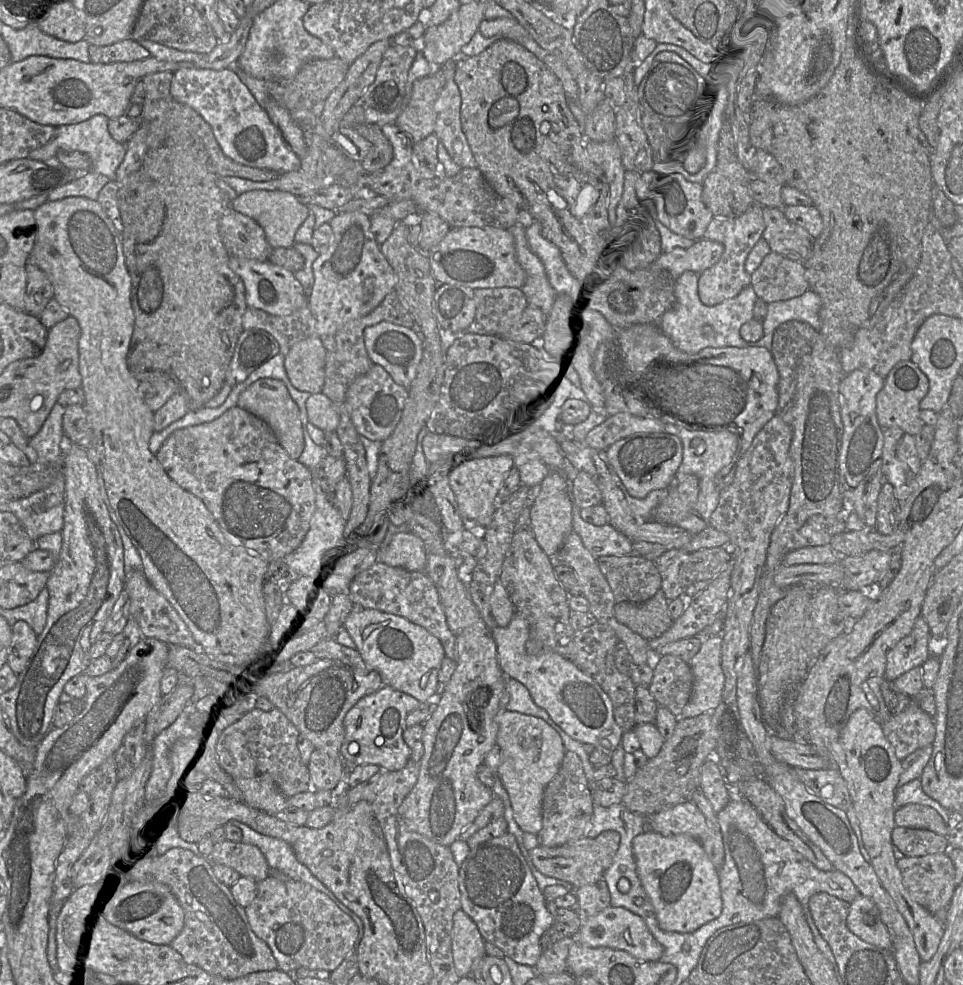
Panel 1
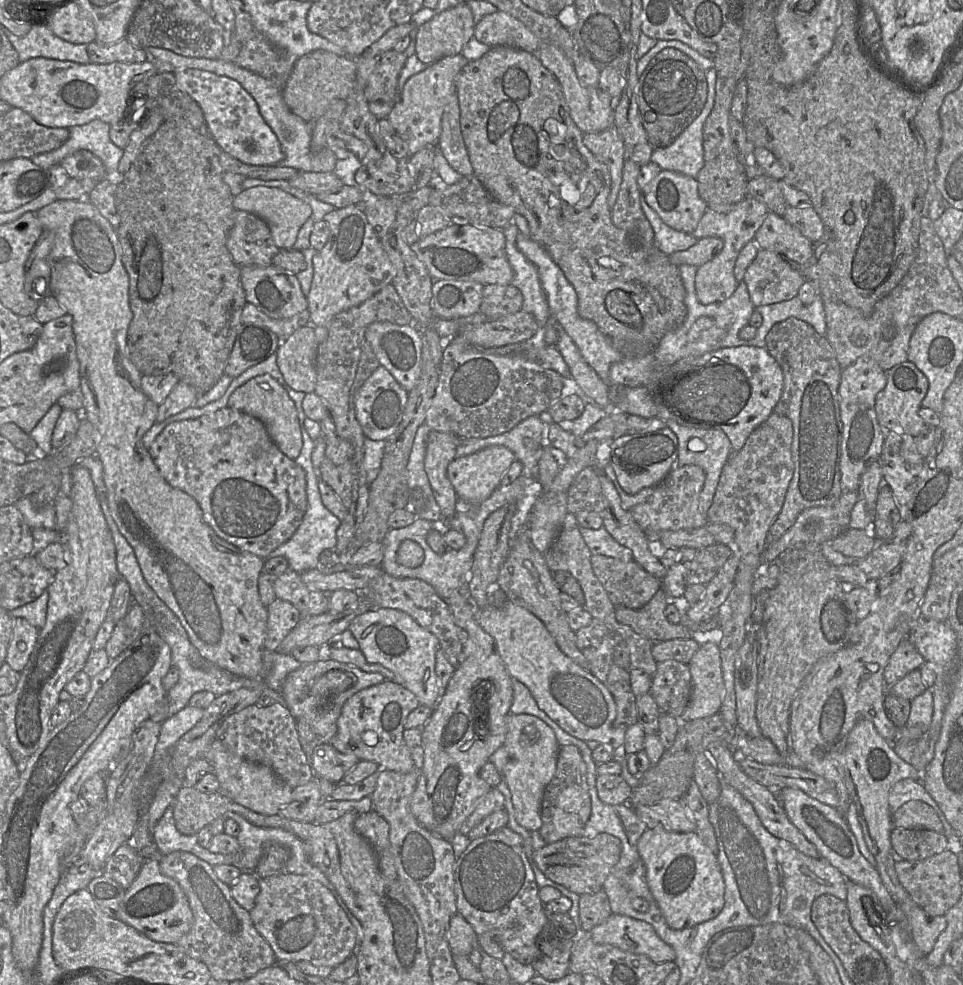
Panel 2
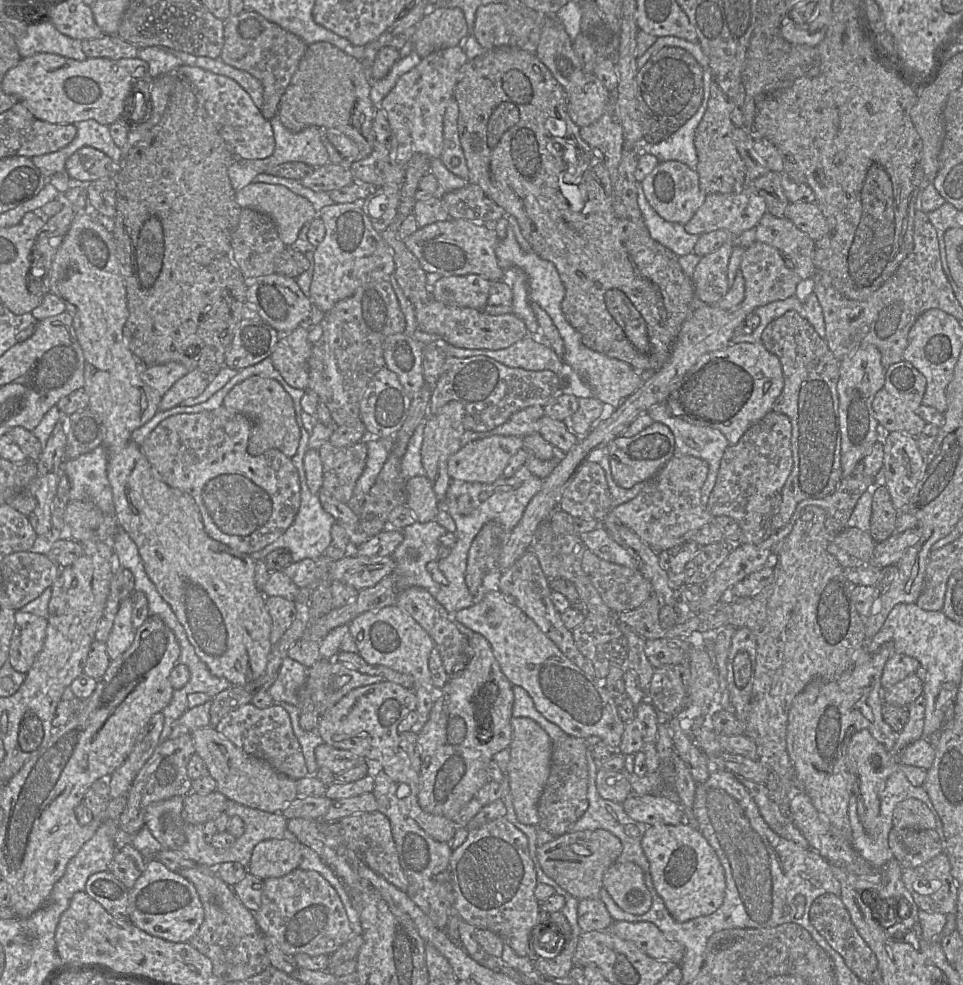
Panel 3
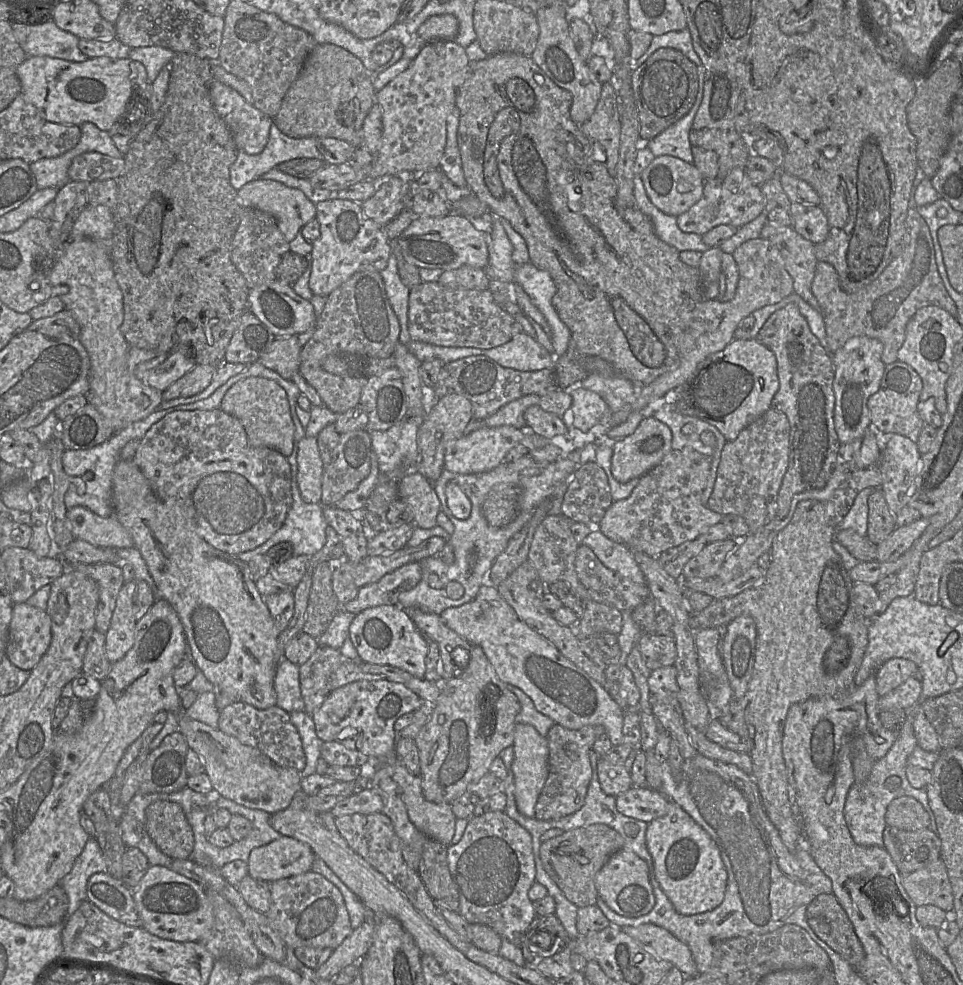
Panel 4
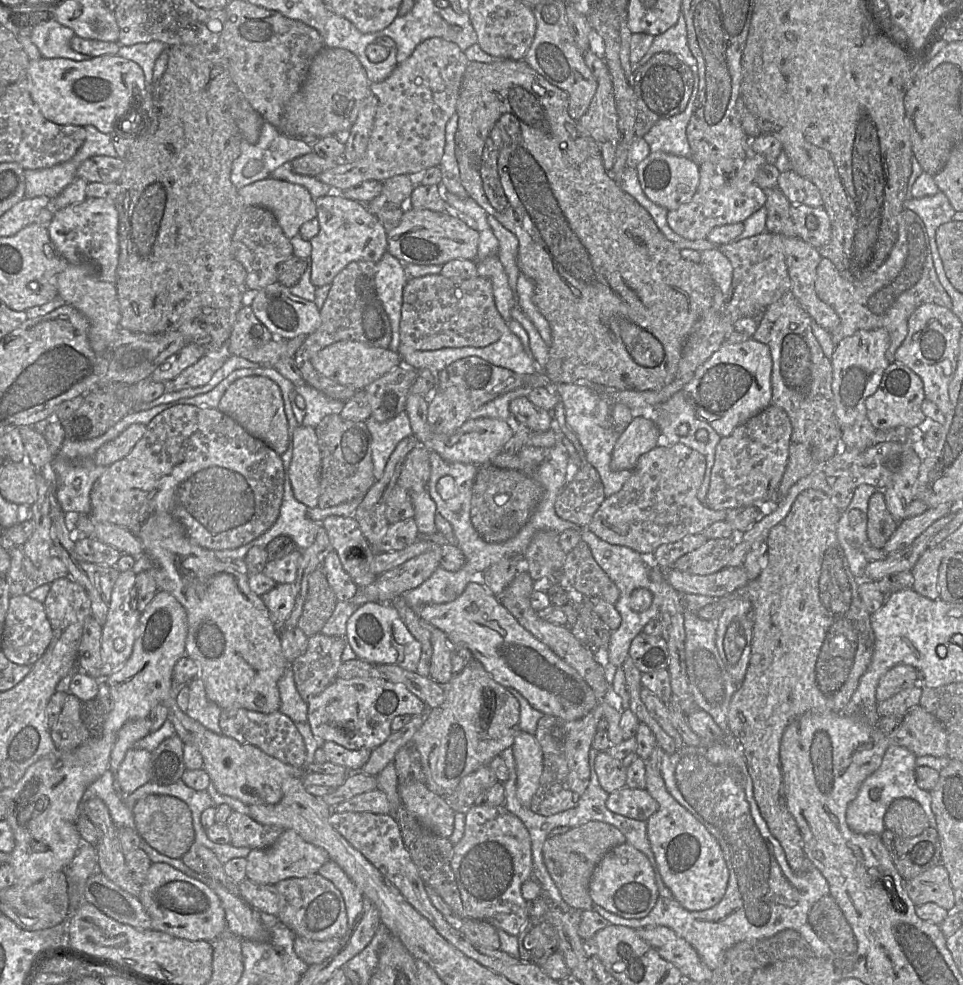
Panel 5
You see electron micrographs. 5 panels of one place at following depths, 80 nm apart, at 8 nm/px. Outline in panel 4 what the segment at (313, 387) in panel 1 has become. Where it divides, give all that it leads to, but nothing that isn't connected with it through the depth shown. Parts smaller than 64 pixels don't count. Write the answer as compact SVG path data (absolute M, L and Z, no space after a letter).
M298 335L276 337L258 362L284 379L292 380L293 375L299 372L301 349Z

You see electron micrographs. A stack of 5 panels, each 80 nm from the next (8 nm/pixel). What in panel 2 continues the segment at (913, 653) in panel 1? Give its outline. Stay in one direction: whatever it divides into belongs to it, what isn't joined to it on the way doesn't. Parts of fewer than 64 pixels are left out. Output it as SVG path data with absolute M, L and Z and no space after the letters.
M904 638L890 656L884 669L883 677L887 687L893 685L910 671L919 669L925 659L918 652L914 644Z

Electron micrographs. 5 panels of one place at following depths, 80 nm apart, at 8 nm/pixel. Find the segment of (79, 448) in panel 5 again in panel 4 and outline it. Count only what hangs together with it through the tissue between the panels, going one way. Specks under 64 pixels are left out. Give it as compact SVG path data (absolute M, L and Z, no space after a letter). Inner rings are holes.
M157 409L146 418L131 423L126 428L114 433L103 443L89 449L64 450L62 454L62 466L69 476L70 485L65 494L65 505L67 510L75 506L83 506L101 517L114 515L112 504L112 476L117 462L120 460L120 453L123 447L131 440L141 440L150 427L162 419L174 409ZM85 483L85 492L77 493L79 485Z

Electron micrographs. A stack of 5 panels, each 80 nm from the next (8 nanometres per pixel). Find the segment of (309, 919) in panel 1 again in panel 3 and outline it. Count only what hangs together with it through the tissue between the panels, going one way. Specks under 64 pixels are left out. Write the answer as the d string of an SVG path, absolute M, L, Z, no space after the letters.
M297 868L285 876L265 879L261 905L254 915L263 935L274 940L283 952L292 956L298 953L329 956L353 935L337 892L318 872L312 870Z

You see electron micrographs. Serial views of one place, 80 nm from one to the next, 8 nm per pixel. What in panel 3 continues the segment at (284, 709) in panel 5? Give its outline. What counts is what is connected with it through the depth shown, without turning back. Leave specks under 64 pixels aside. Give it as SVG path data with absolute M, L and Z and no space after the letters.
M286 656L281 664L275 682L269 688L274 702L299 705L300 691L307 679L307 667Z

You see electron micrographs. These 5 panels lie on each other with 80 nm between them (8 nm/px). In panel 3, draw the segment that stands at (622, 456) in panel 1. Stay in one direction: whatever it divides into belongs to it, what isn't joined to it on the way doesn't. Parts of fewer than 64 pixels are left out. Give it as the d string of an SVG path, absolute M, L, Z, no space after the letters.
M655 422L632 437L619 436L608 445L608 458L614 481L629 489L635 484L646 482L674 456L675 440L666 425Z

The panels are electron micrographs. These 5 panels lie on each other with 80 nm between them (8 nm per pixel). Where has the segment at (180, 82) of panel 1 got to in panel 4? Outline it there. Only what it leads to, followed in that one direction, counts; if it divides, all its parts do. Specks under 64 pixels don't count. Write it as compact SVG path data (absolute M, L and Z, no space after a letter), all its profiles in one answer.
M219 80L210 82L209 93L215 110L231 131L237 148L250 155L260 154L268 143L274 119Z

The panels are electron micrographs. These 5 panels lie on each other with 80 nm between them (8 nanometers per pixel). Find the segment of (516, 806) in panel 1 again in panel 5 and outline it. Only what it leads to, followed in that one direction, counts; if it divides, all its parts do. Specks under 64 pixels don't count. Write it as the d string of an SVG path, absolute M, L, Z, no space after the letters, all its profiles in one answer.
M523 731L515 737L512 750L517 774L517 798L529 808L543 771L543 752L535 736Z

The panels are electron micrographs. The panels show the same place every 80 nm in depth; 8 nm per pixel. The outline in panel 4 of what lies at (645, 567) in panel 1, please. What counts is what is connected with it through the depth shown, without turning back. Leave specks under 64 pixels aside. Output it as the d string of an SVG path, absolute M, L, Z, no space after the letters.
M586 545L577 549L575 570L591 599L619 611L633 610L650 598L647 584L635 583L608 569Z

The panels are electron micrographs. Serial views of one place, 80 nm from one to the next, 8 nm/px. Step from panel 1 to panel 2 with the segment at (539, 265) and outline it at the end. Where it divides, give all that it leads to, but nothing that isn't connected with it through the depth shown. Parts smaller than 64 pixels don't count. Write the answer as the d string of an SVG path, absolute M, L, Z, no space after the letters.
M509 223L502 230L506 239L506 255L513 270L511 285L517 287L522 293L521 310L532 314L541 329L549 321L550 311L538 271L516 246L516 239L520 233L517 225Z

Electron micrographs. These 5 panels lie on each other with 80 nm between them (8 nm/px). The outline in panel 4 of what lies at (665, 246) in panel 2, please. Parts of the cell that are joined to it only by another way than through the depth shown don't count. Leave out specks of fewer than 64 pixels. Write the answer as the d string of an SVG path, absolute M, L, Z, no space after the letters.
M635 175L633 190L636 206L650 219L656 235L662 241L679 252L692 250L703 253L710 248L704 243L702 235L683 232L677 224L677 217L662 212L650 201L641 176Z

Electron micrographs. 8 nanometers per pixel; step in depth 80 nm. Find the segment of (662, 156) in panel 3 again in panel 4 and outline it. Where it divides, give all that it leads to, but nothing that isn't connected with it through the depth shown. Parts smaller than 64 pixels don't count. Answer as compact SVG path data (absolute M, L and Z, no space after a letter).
M698 79L697 97L689 113L658 136L648 141L647 147L652 151L655 157L670 155L680 158L685 162L693 163L689 133L701 103L701 96L702 90L701 87L699 87Z

